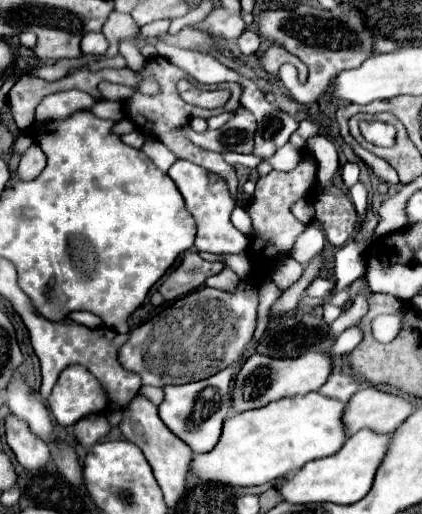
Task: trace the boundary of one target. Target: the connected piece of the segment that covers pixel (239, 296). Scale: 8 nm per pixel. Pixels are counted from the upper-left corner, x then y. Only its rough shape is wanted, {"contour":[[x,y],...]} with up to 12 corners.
{"contour":[[257,286],[195,290],[119,350],[143,386],[213,376],[243,358]]}

